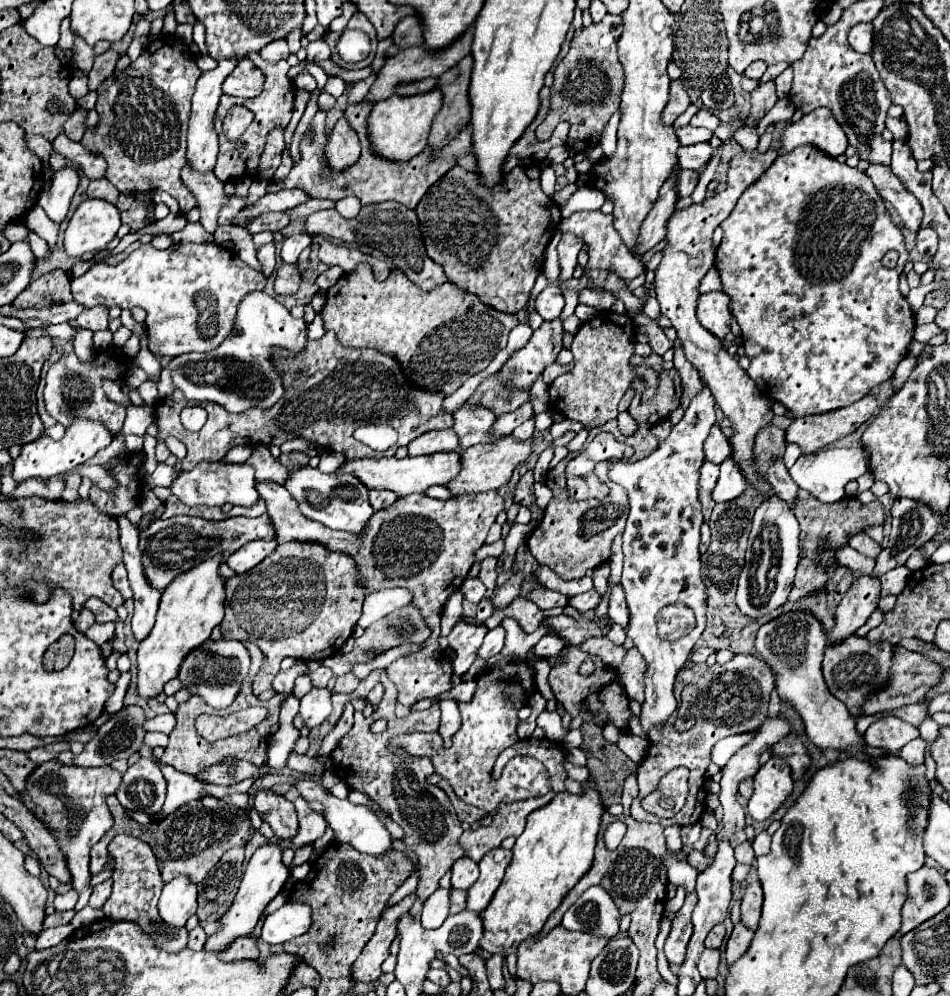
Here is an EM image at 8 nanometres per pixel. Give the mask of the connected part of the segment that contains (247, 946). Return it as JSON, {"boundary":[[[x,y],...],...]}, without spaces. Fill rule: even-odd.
{"boundary":[[[242,937],[234,939],[226,951],[218,953],[218,959],[222,961],[240,961],[240,959],[258,959],[258,947],[252,937]]]}

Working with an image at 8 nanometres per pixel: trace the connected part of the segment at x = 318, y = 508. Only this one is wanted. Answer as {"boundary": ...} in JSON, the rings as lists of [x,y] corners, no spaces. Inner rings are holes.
{"boundary":[[[302,465],[288,471],[284,487],[298,501],[304,517],[318,521],[330,529],[360,533],[370,515],[374,513],[374,509],[368,503],[368,487],[360,479],[354,479],[354,475],[322,473],[318,467]]]}

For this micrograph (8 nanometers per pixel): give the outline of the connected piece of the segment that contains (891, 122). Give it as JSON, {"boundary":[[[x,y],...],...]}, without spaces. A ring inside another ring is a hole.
{"boundary":[[[900,117],[900,119],[886,119],[886,129],[888,131],[892,131],[892,135],[894,135],[894,139],[906,139],[908,137],[908,125],[906,125],[906,121]]]}

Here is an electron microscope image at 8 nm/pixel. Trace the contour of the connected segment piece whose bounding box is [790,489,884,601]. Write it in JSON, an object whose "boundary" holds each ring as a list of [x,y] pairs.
{"boundary":[[[804,489],[798,491],[798,503],[794,505],[792,511],[800,523],[800,563],[798,563],[794,587],[790,591],[790,601],[796,601],[808,595],[810,591],[824,589],[828,579],[834,575],[838,567],[838,563],[834,561],[834,547],[844,545],[852,533],[860,533],[874,523],[882,525],[884,521],[884,511],[878,501],[862,505],[854,497],[844,497],[842,501],[828,505],[828,503],[822,503],[820,499],[814,499]]]}

